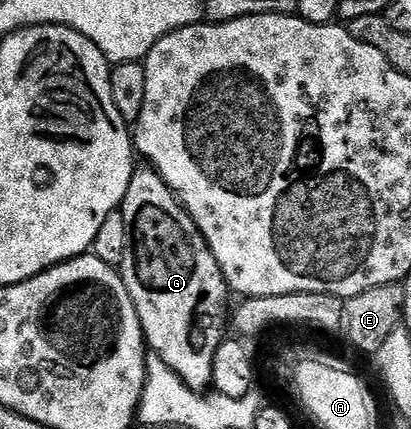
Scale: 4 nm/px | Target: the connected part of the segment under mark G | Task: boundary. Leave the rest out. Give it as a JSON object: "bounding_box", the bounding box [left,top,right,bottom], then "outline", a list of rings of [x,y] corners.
{"bounding_box":[121,169,229,391],"outline":[[[136,169],[121,213],[125,220],[123,283],[137,308],[150,353],[173,368],[189,388],[206,391],[215,376],[219,346],[225,341],[223,322],[225,326],[229,318],[225,276],[205,236],[157,171]]]}

